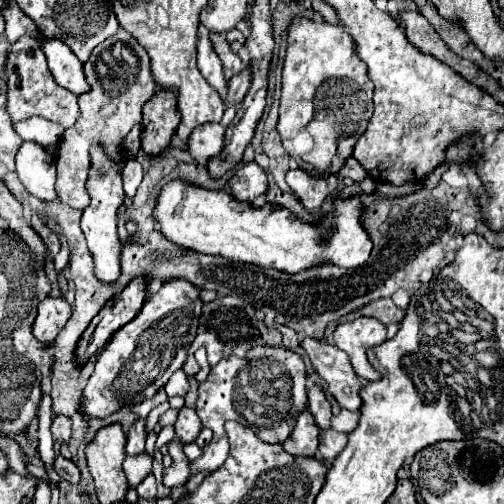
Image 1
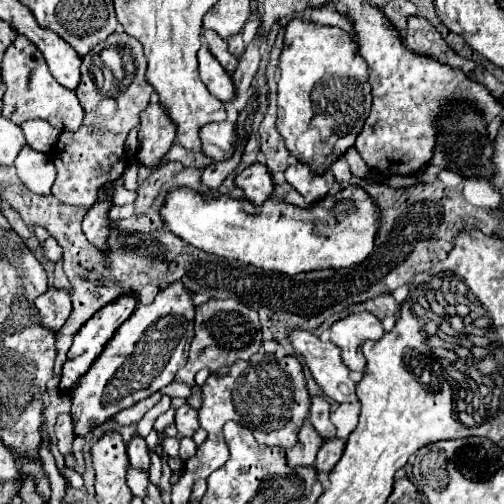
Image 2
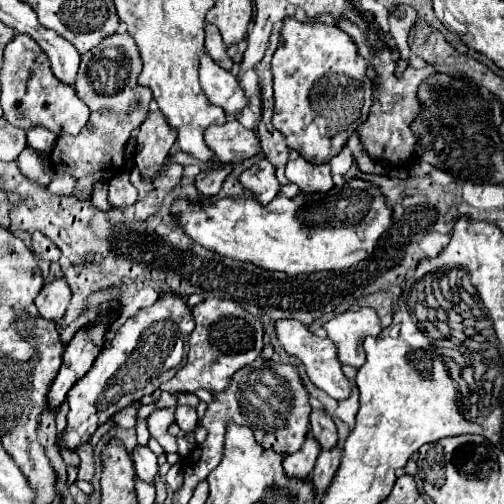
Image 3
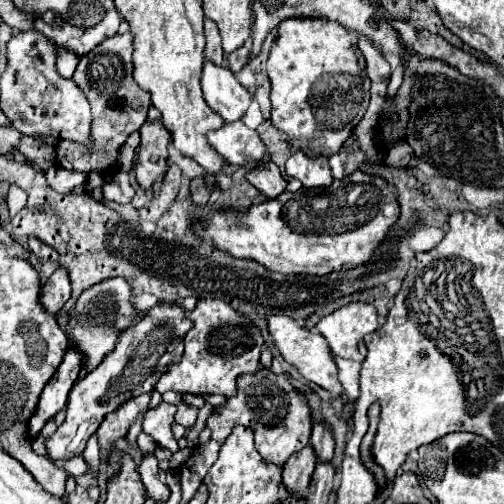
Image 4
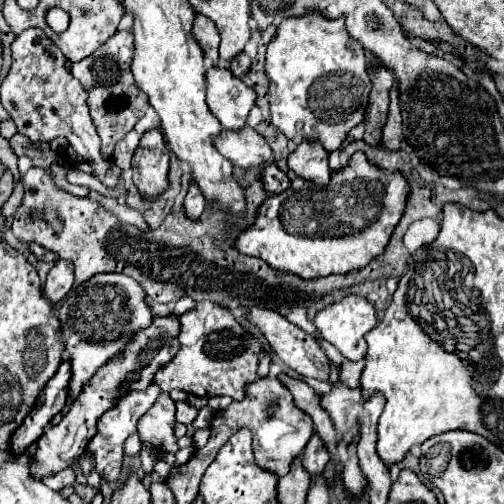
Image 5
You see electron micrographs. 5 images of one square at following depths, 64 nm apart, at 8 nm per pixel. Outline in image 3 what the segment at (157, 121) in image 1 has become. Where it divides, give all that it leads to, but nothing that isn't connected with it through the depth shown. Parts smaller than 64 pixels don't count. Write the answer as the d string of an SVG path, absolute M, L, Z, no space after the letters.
M150 112L144 124L140 126L136 140L138 140L138 146L136 146L134 162L140 164L138 170L142 178L152 180L166 162L168 150L176 140L176 130L168 128L160 112Z

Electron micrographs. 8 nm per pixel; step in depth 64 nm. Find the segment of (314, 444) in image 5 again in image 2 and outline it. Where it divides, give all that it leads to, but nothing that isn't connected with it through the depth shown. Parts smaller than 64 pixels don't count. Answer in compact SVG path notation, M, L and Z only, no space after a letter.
M312 398L312 408L310 408L310 424L314 430L320 434L322 440L332 440L336 438L336 426L330 422L330 412L328 412L328 402L324 398Z

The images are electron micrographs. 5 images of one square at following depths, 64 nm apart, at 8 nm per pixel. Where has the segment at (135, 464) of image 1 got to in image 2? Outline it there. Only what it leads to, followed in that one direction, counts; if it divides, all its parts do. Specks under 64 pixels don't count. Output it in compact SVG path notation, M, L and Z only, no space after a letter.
M128 468L128 486L132 494L138 498L146 498L148 494L148 472L140 472L138 468Z

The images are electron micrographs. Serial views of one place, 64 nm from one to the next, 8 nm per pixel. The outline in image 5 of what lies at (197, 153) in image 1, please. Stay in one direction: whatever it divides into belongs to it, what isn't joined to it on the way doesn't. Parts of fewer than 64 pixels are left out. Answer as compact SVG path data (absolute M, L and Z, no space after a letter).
M250 126L240 132L222 132L216 138L216 148L222 156L240 168L264 166L274 156L264 136L260 136Z

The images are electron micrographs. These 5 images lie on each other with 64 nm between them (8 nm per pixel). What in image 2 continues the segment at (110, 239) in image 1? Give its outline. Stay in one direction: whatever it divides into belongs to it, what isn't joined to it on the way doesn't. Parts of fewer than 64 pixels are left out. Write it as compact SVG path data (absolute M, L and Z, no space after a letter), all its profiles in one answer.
M112 182L104 184L104 190L106 190L106 196L108 200L106 202L96 202L88 214L84 216L84 222L82 222L82 230L84 234L88 236L88 240L92 240L94 246L98 248L106 248L106 236L108 236L108 208L112 206L112 194L110 194L110 186Z

